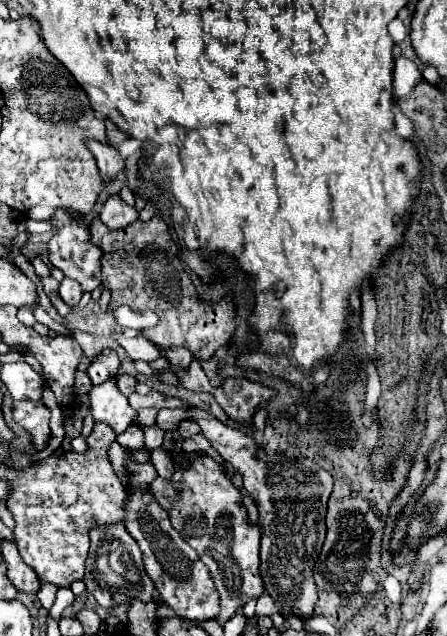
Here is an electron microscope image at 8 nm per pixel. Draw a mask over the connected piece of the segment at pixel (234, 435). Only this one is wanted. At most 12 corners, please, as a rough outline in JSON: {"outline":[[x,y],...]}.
{"outline":[[203,409],[199,423],[243,475],[261,525],[261,577],[279,613],[309,617],[331,473],[267,453]]}

